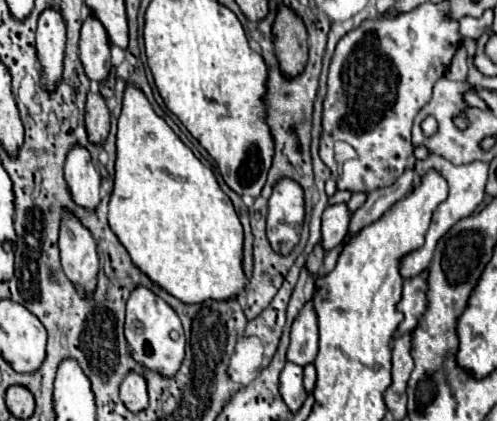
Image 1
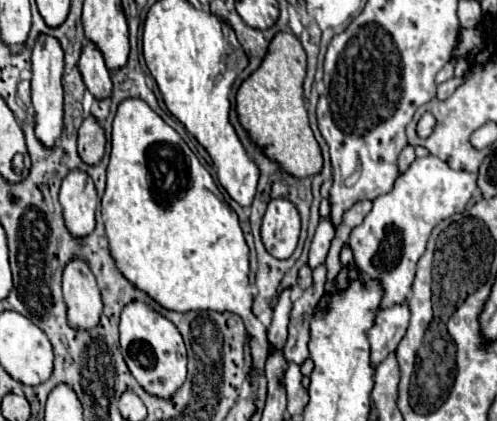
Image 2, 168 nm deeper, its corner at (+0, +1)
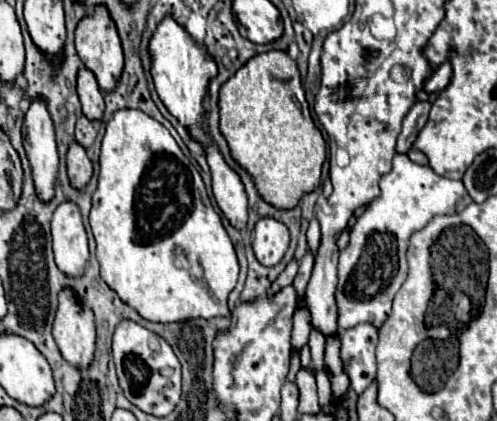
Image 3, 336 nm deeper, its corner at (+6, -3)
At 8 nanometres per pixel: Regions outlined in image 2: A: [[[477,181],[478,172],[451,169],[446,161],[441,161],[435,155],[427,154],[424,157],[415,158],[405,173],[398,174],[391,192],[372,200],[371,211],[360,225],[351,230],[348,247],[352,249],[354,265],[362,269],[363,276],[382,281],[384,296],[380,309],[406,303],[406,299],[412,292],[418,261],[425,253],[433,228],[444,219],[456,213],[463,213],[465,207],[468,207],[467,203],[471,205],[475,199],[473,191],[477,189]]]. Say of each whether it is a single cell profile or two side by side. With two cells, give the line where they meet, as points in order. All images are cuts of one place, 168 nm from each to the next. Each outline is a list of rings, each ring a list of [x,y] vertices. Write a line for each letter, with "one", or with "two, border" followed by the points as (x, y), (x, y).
A: one

